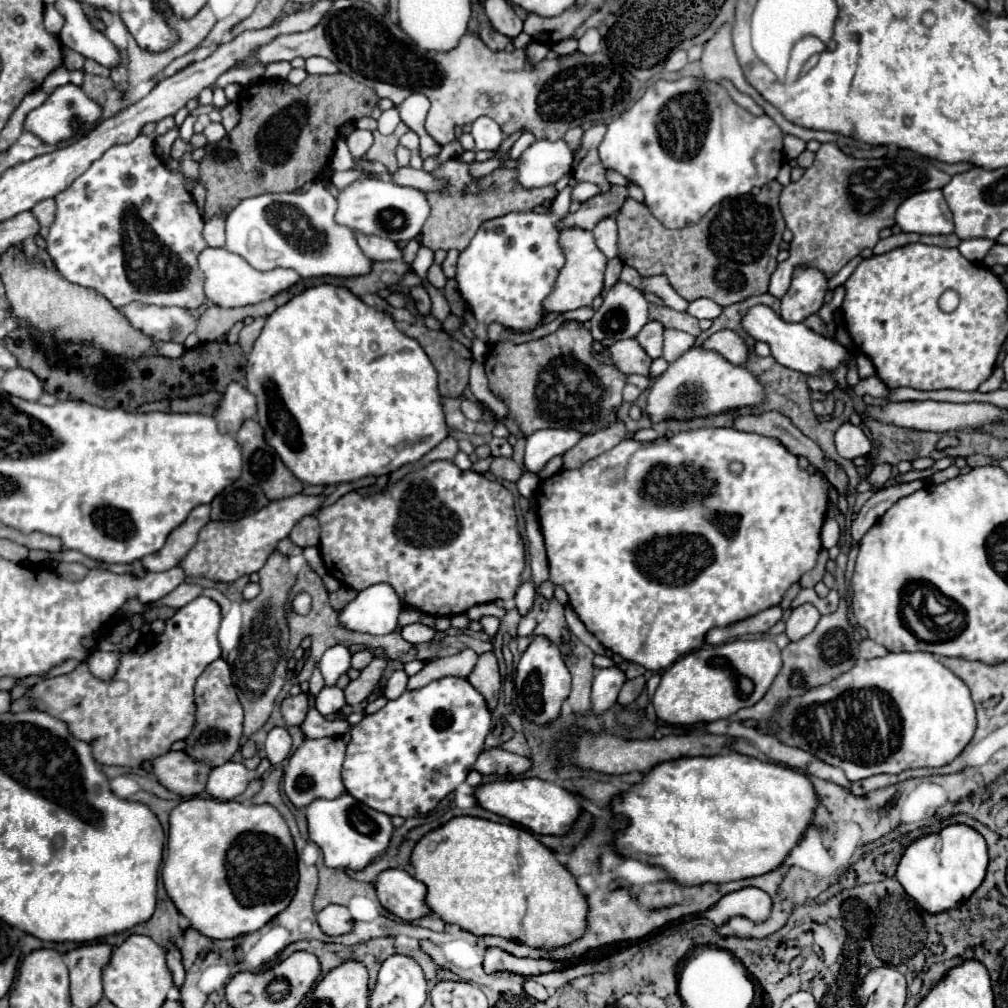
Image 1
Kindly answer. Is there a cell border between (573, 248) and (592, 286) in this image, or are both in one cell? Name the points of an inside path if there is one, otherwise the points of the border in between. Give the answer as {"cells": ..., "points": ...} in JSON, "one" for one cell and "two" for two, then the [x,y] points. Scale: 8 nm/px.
{"cells":"one","points":[[593,286]]}

